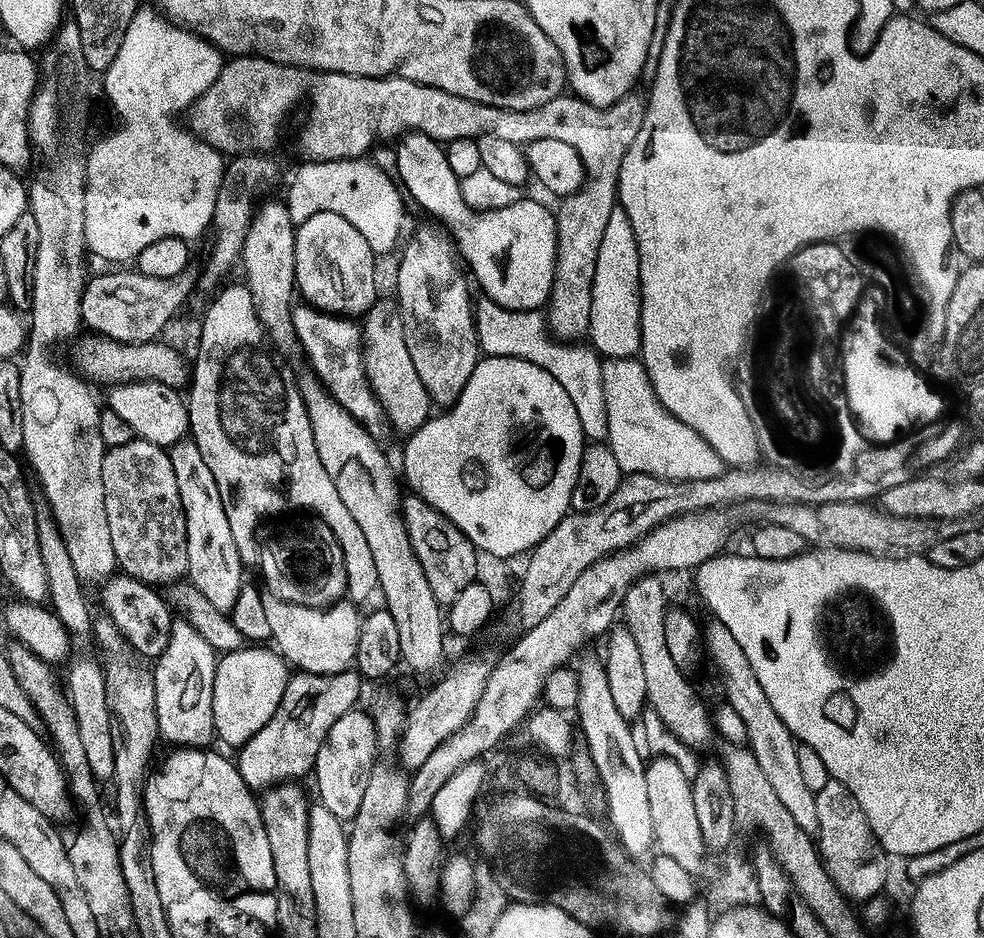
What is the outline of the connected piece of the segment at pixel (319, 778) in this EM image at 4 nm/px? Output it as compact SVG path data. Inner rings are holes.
M353 710L342 714L334 726L330 726L330 734L326 734L326 742L322 742L322 750L316 755L316 792L319 803L334 814L341 822L350 822L358 814L358 806L362 806L362 794L366 794L366 782L370 778L370 770L378 759L376 743L376 727L367 711Z

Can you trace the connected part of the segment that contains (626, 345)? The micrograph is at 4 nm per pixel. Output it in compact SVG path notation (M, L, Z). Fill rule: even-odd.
M619 206L606 221L606 230L602 230L602 246L598 246L598 262L594 266L590 316L590 344L601 357L627 360L639 353L640 250L634 226Z

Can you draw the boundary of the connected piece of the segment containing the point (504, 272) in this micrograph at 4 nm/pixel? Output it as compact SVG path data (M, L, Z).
M405 131L395 144L397 172L395 175L403 191L409 197L412 195L432 215L429 217L440 221L443 227L448 229L457 244L463 263L470 269L474 280L476 275L476 280L484 291L481 293L484 293L487 299L512 310L531 312L543 309L552 295L552 283L556 274L556 217L553 209L548 209L546 205L539 204L536 200L521 198L510 206L478 212L462 198L460 177L454 174L454 170L450 170L450 162L446 162L444 157L445 145L441 141L421 132Z

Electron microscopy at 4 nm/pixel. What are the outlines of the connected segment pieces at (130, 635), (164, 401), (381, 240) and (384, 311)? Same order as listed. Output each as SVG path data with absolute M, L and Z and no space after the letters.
M113 574L103 581L100 592L100 604L103 615L118 626L120 632L123 632L128 647L133 653L141 652L144 656L155 658L166 650L170 642L170 630L174 619L173 609L170 607L167 599L160 596L155 587L151 584L144 584L138 578L125 576L123 574Z
M127 380L107 389L107 407L119 414L132 428L133 437L154 442L159 448L169 449L189 435L188 406L179 391L157 380Z
M368 158L312 160L304 163L308 164L301 166L300 173L293 178L286 195L293 224L306 222L306 218L319 212L342 214L350 226L358 226L362 238L370 242L373 252L383 254L397 251L401 239L400 227L404 224L405 197L391 175L388 177L378 165L371 164Z
M378 298L362 316L360 342L364 349L364 373L368 385L384 408L384 415L393 429L411 434L428 420L434 405L422 378L418 378L418 369L410 359L410 350L406 350L404 323L400 317L400 305L395 299Z

